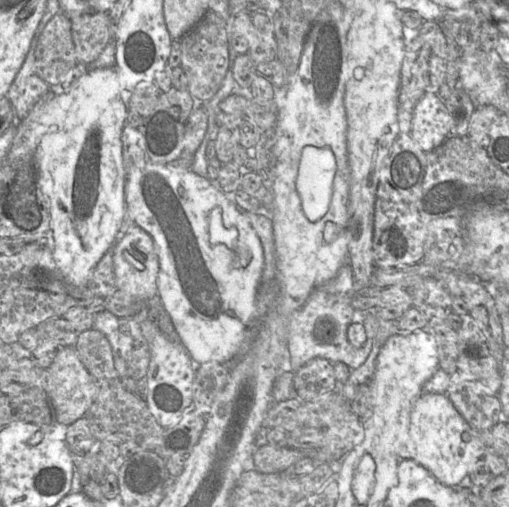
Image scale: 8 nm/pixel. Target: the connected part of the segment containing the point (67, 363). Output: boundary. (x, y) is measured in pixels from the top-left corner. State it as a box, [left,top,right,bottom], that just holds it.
[46,347,97,426]

